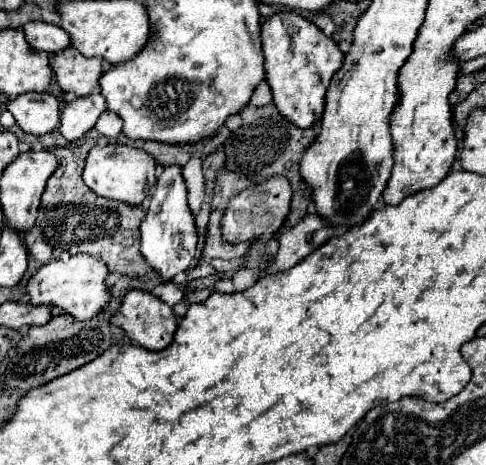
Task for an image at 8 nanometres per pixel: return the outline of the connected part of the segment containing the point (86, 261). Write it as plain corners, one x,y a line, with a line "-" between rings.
77,253
67,263
51,261
43,265
27,283
27,293
31,295
31,303
35,305
57,305
61,311
73,315
75,319
87,321
101,313
111,301
107,275
109,271
105,261
87,253

